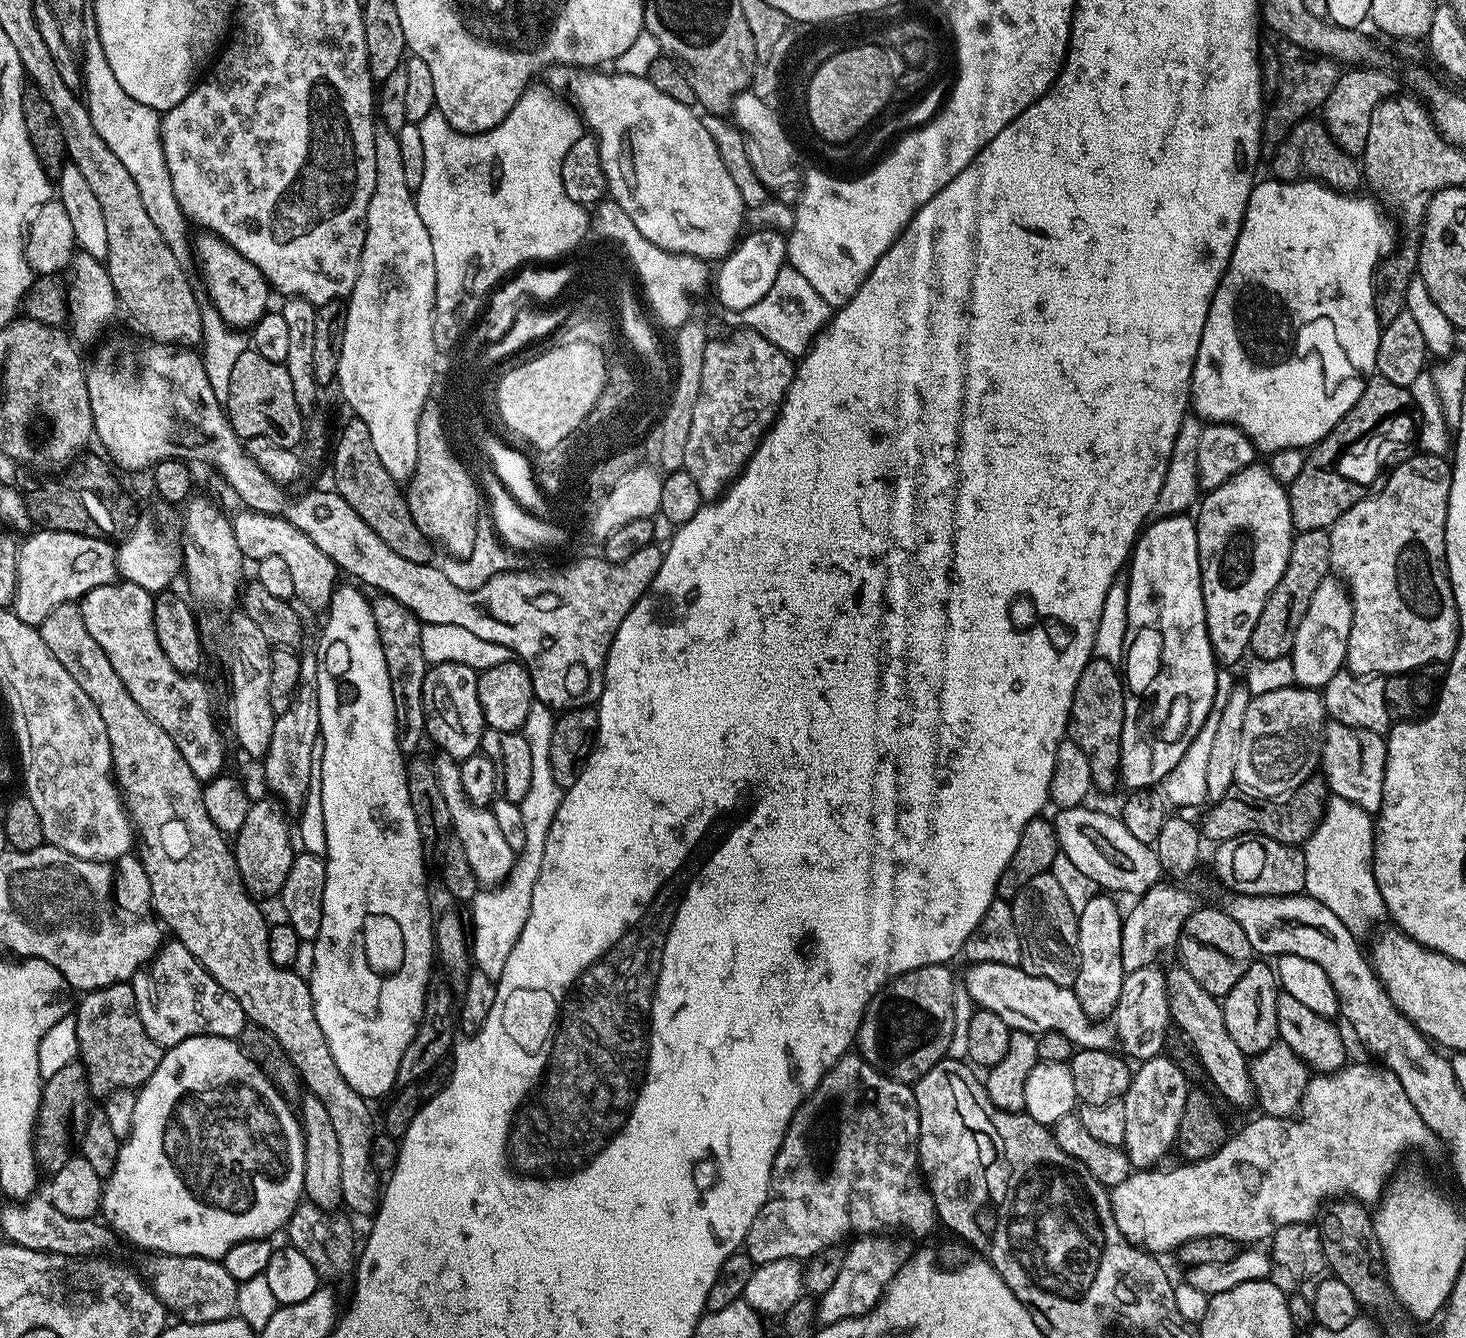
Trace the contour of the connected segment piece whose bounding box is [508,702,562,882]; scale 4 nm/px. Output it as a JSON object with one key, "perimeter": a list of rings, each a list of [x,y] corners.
{"perimeter":[[[534,702],[530,706],[530,714],[522,729],[526,742],[530,742],[530,790],[526,790],[526,798],[519,804],[522,810],[522,822],[526,825],[526,846],[516,853],[516,861],[510,870],[508,880],[525,880],[531,882],[538,878],[538,870],[542,870],[542,858],[546,854],[546,838],[550,834],[550,826],[558,814],[558,806],[562,790],[558,782],[554,782],[554,774],[550,771],[550,738],[554,738],[556,716],[553,709],[544,704]]]}

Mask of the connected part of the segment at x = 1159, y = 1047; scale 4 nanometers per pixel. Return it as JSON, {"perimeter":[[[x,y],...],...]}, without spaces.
{"perimeter":[[[1151,966],[1125,975],[1122,994],[1116,1003],[1114,1027],[1119,1047],[1125,1057],[1143,1062],[1161,1055],[1168,1040],[1168,1028],[1172,1024],[1172,1011],[1168,1005],[1168,978],[1165,969]]]}

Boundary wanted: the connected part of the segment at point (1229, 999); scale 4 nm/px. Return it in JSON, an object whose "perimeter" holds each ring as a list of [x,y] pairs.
{"perimeter":[[[1254,962],[1246,970],[1246,974],[1242,974],[1238,982],[1234,982],[1234,990],[1230,990],[1222,997],[1226,1030],[1230,1030],[1230,1038],[1234,1038],[1238,1050],[1242,1050],[1245,1056],[1254,1057],[1277,1043],[1280,1035],[1278,1030],[1280,993],[1273,965],[1268,962]]]}

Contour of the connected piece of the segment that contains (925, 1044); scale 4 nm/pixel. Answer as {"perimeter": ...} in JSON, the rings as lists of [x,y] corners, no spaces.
{"perimeter":[[[931,964],[930,966],[915,968],[906,974],[896,976],[889,984],[884,985],[884,987],[880,989],[878,995],[869,999],[868,1009],[865,1010],[863,1018],[860,1019],[860,1031],[856,1033],[855,1043],[858,1045],[858,1055],[860,1055],[867,1064],[878,1069],[883,1076],[889,1076],[892,1080],[900,1080],[904,1084],[915,1085],[916,1081],[922,1078],[922,1074],[926,1074],[926,1070],[930,1070],[940,1060],[947,1057],[950,1038],[954,1038],[954,1022],[958,1019],[958,1011],[956,1012],[956,986],[958,990],[958,980],[952,977],[950,969],[951,967],[949,967],[948,964]]]}

